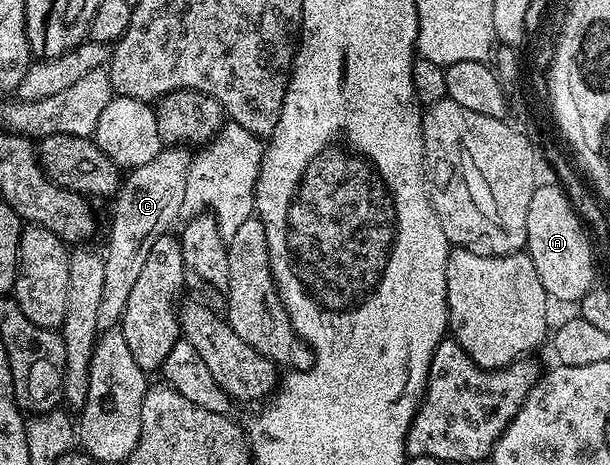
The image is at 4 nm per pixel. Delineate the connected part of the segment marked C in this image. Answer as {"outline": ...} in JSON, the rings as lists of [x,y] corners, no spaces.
{"outline":[[[162,148],[155,156],[155,160],[147,160],[139,168],[128,171],[124,175],[121,189],[112,199],[113,219],[109,222],[109,243],[103,249],[103,297],[99,303],[98,331],[112,330],[120,323],[123,316],[123,308],[127,308],[127,299],[131,296],[131,287],[139,276],[139,271],[147,261],[151,248],[159,236],[170,233],[172,224],[176,218],[182,217],[183,196],[187,192],[187,172],[191,161],[190,151],[185,148]]]}

